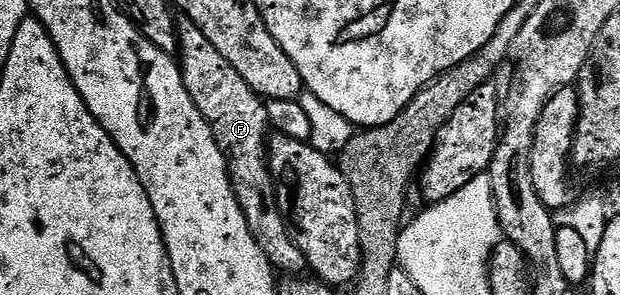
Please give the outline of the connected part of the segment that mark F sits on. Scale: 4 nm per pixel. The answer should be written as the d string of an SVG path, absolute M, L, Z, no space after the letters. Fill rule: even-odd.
M181 17L176 24L178 39L178 65L180 75L190 92L190 100L202 112L206 124L214 132L214 140L228 165L228 179L232 181L232 191L246 216L246 224L273 271L284 276L300 276L308 270L308 261L290 240L286 224L276 203L276 185L268 167L268 140L270 125L265 99L255 94L230 68L230 60L202 36L202 32L188 18Z

